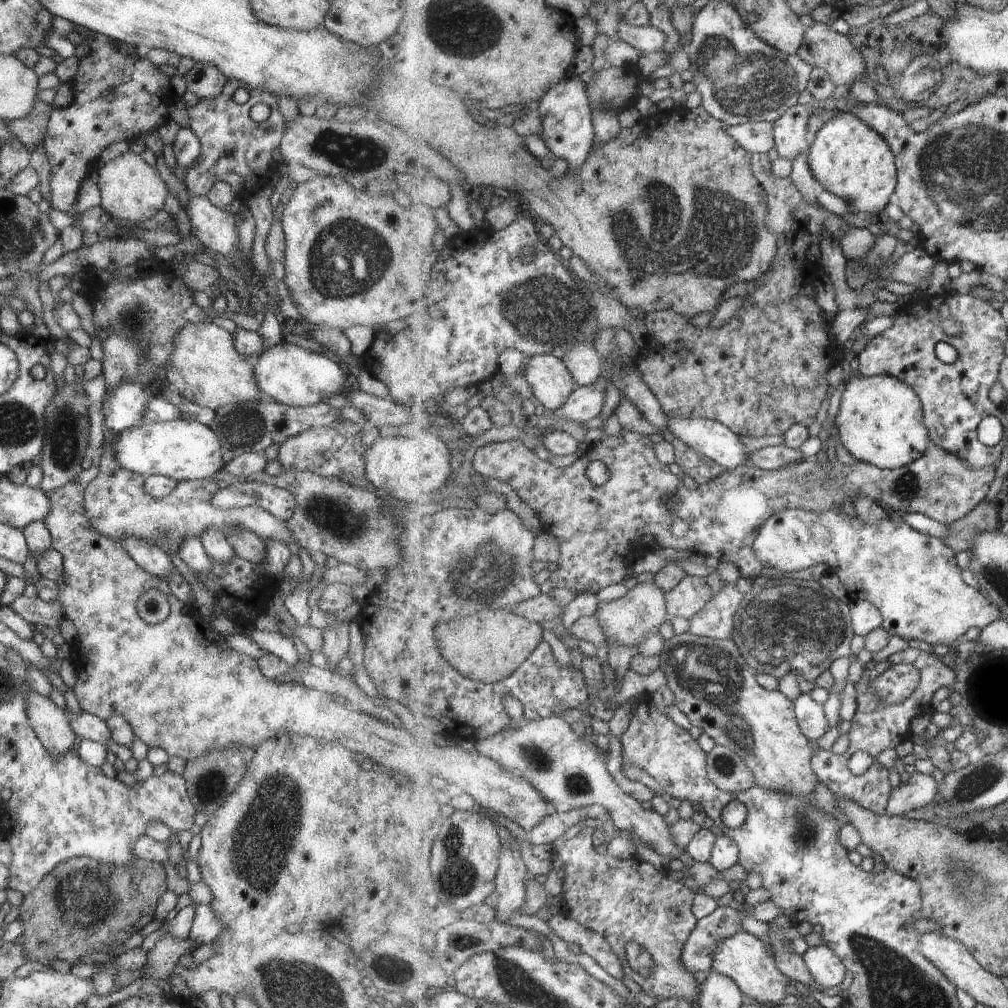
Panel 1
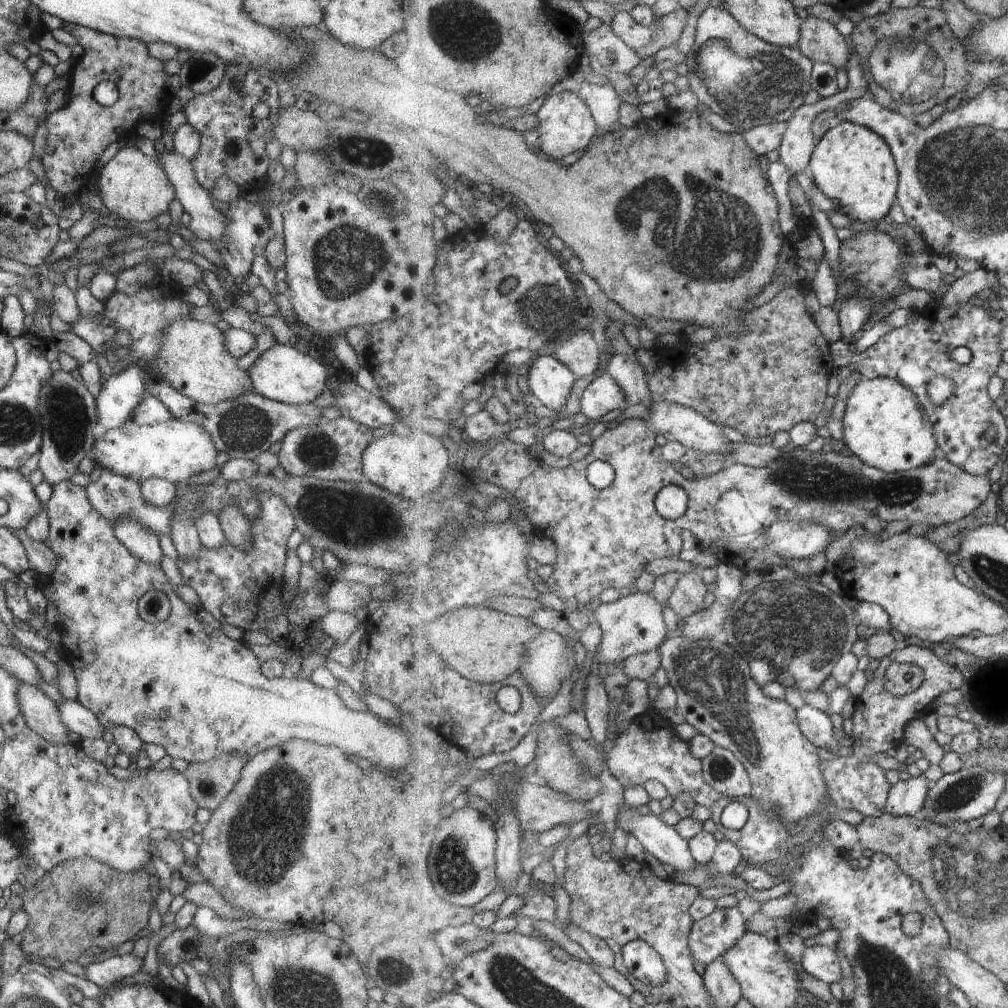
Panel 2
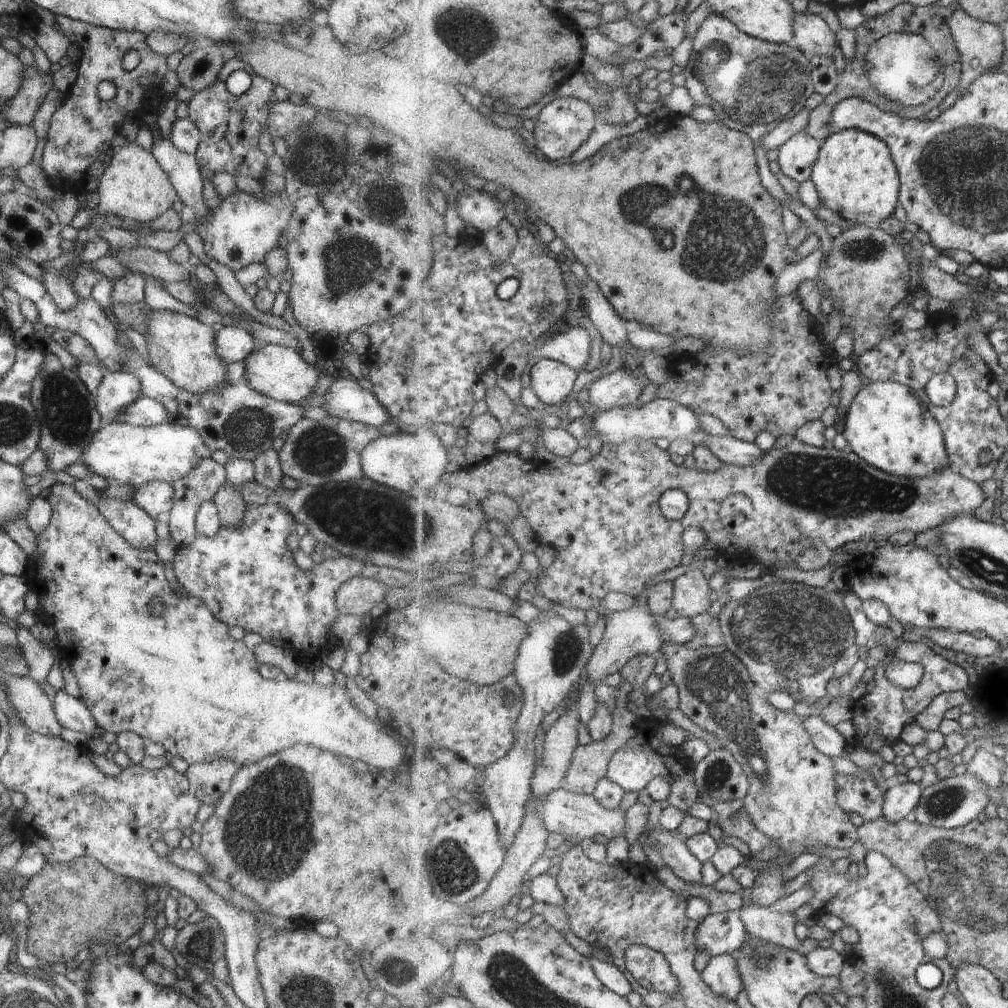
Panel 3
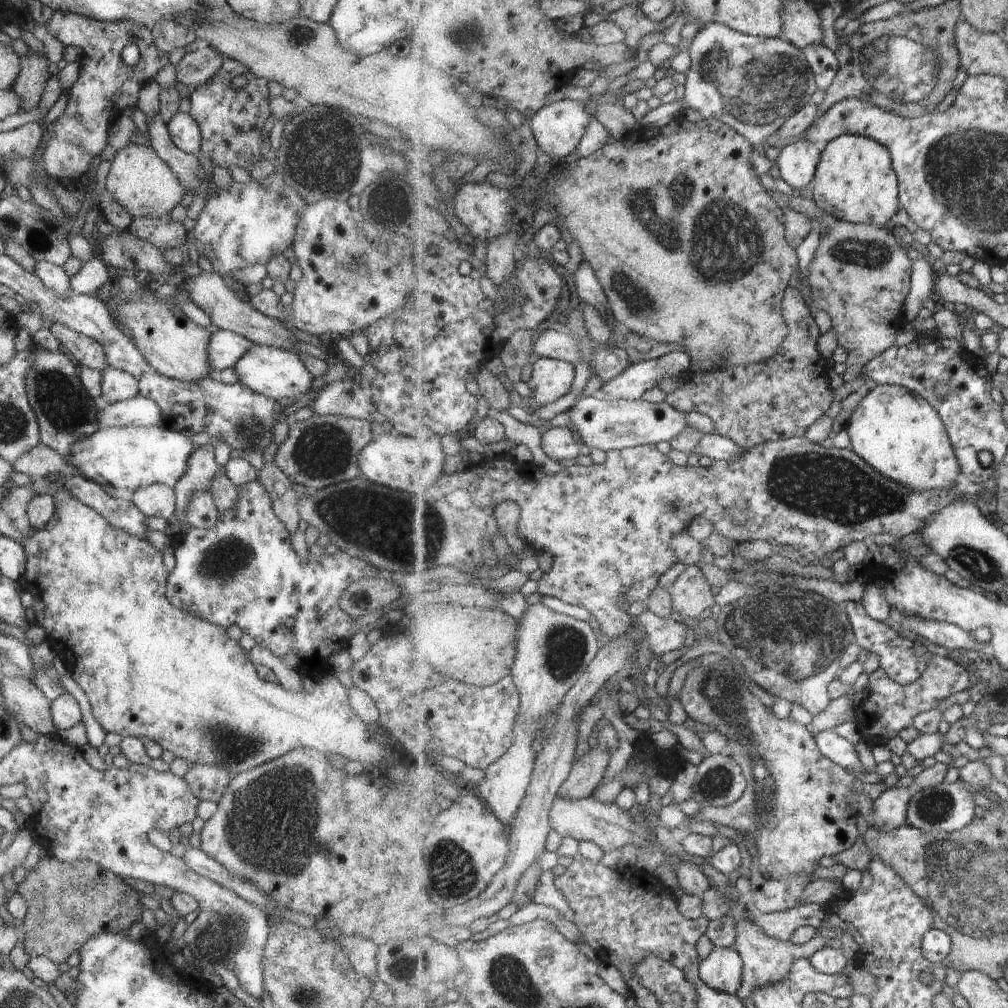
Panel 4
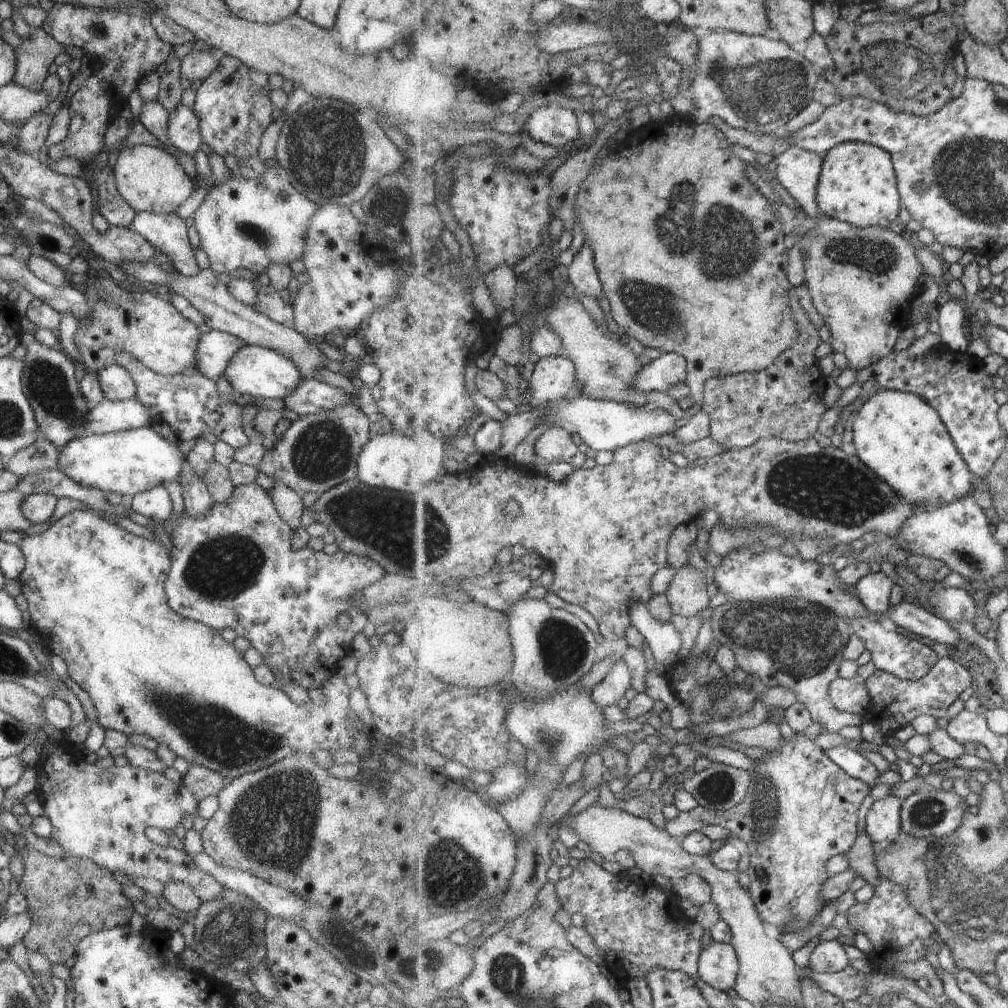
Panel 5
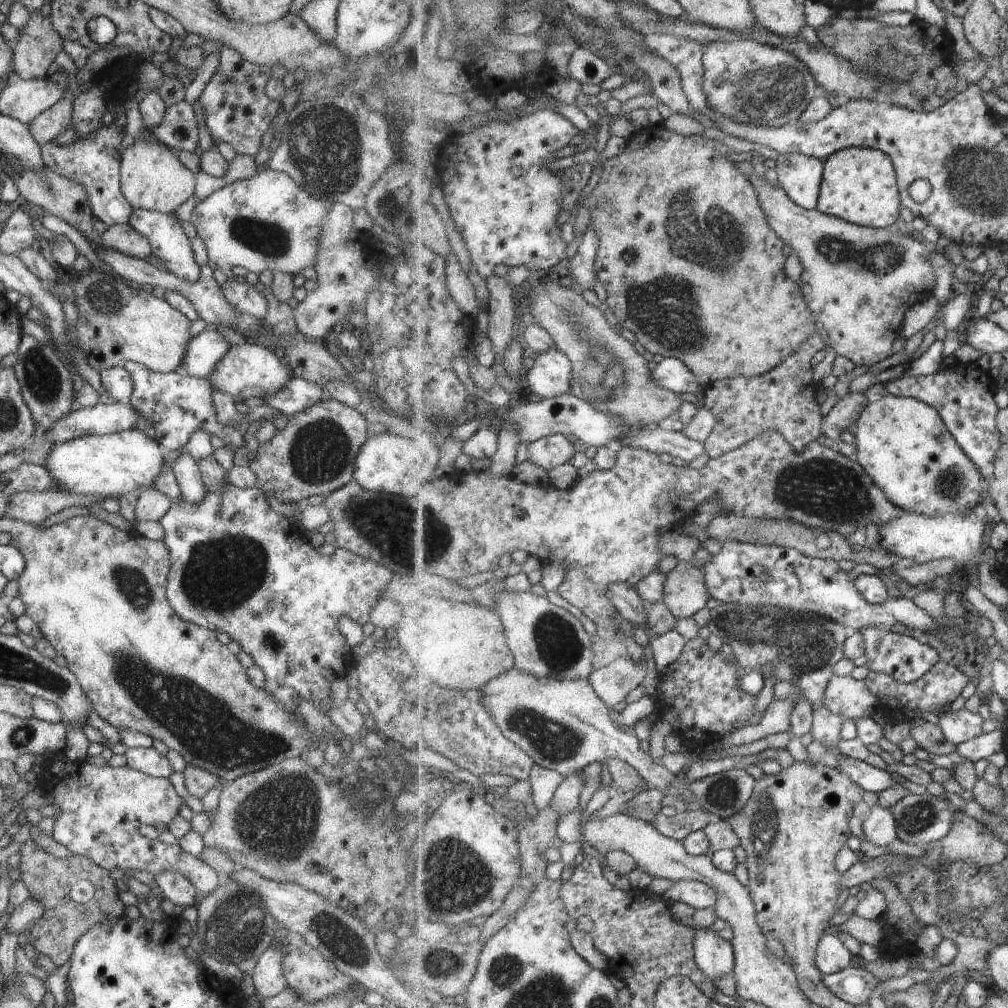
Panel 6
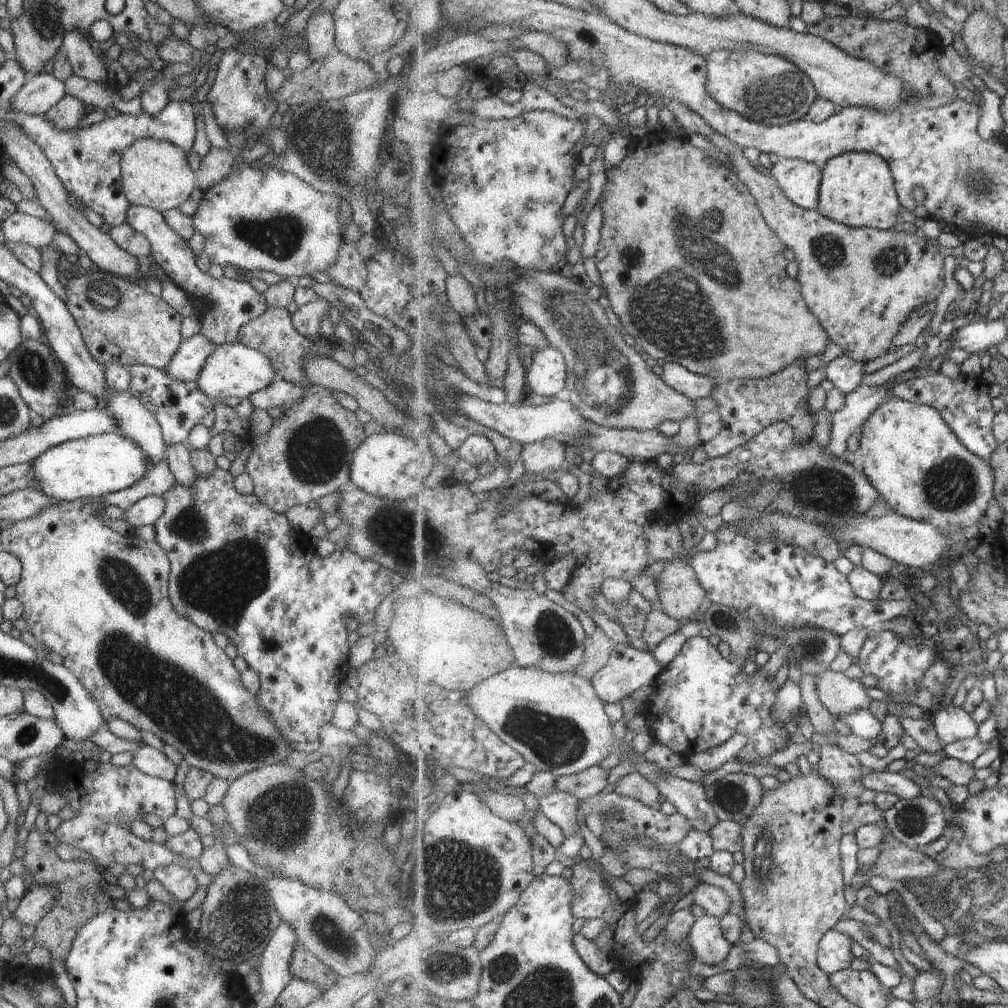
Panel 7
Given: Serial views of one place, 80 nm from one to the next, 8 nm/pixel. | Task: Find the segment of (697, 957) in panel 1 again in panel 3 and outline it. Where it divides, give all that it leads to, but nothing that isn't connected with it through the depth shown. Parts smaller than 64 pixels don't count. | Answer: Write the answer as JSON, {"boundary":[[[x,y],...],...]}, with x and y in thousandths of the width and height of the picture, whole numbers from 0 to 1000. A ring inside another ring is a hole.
{"boundary":[[[734,904],[705,907],[695,917],[690,938],[703,942],[703,950],[729,946],[735,942],[742,926]]]}

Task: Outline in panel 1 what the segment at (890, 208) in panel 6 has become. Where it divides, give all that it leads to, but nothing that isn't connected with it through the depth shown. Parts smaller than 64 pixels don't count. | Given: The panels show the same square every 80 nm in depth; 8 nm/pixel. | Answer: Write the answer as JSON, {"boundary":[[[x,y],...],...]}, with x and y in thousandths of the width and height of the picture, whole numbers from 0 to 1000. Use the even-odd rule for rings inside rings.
{"boundary":[[[846,110],[842,112],[830,111],[826,119],[822,119],[811,133],[811,139],[805,143],[803,161],[805,171],[809,174],[812,187],[816,187],[835,196],[841,203],[841,208],[854,215],[869,217],[869,212],[874,212],[882,200],[886,200],[891,184],[891,167],[889,155],[882,145],[881,140],[854,119]]]}

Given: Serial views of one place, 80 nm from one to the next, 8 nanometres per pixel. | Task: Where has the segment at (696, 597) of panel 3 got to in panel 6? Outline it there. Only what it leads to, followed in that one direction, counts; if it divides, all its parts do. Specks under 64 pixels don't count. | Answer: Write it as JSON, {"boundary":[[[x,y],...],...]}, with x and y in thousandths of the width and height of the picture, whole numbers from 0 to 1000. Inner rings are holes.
{"boundary":[[[674,558],[659,576],[658,597],[674,614],[689,611],[705,592],[695,563],[689,558]]]}

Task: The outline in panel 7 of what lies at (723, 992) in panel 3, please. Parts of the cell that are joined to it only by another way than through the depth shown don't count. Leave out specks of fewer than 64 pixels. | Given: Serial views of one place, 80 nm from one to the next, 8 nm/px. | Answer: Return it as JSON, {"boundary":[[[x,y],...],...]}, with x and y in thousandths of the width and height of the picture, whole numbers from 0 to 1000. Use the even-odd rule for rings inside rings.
{"boundary":[[[701,906],[688,913],[683,935],[690,952],[707,958],[723,948],[727,938],[719,931],[714,917],[710,909]]]}

